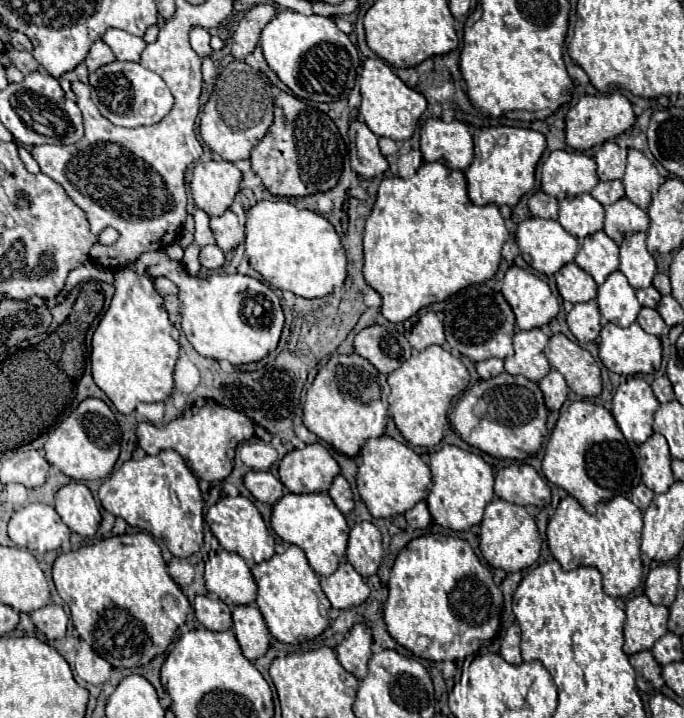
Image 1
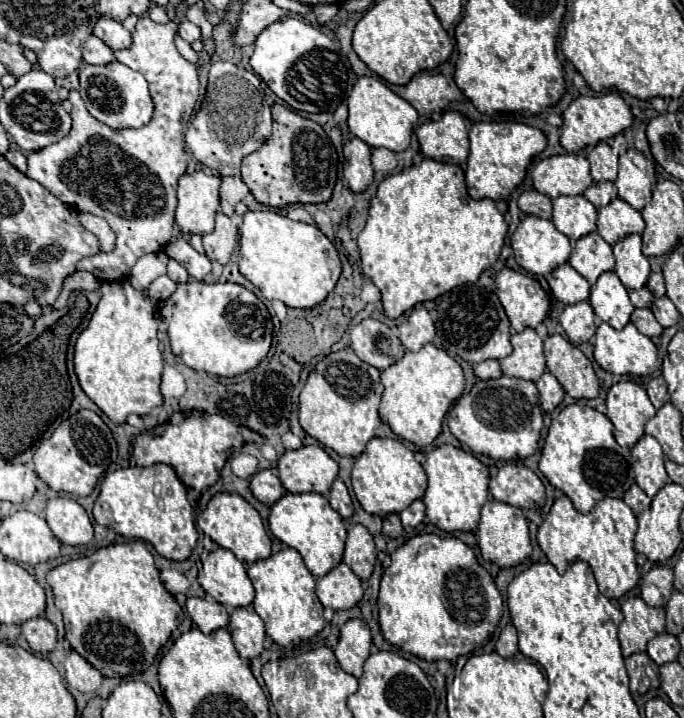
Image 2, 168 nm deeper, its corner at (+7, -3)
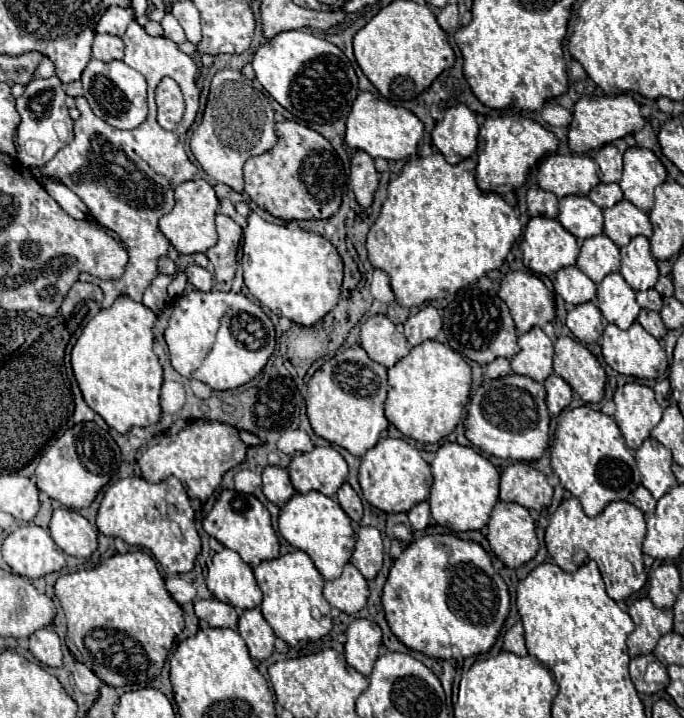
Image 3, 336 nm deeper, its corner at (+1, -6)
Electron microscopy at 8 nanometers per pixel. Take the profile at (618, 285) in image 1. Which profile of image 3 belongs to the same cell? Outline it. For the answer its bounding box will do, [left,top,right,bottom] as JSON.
[597,273,641,329]

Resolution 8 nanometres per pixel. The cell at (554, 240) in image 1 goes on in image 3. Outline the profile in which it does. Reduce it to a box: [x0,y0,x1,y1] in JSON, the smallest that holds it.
[521,215,579,275]

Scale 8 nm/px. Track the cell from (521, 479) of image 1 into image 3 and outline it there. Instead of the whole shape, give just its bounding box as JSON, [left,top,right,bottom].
[501,463,553,513]

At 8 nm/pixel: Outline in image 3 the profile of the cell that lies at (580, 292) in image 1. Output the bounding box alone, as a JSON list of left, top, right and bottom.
[553,265,597,305]

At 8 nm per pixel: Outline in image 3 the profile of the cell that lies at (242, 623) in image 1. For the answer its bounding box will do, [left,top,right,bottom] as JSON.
[239,607,275,661]

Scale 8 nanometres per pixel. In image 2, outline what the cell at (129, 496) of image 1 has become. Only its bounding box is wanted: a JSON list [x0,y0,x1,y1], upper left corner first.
[93,464,197,562]

